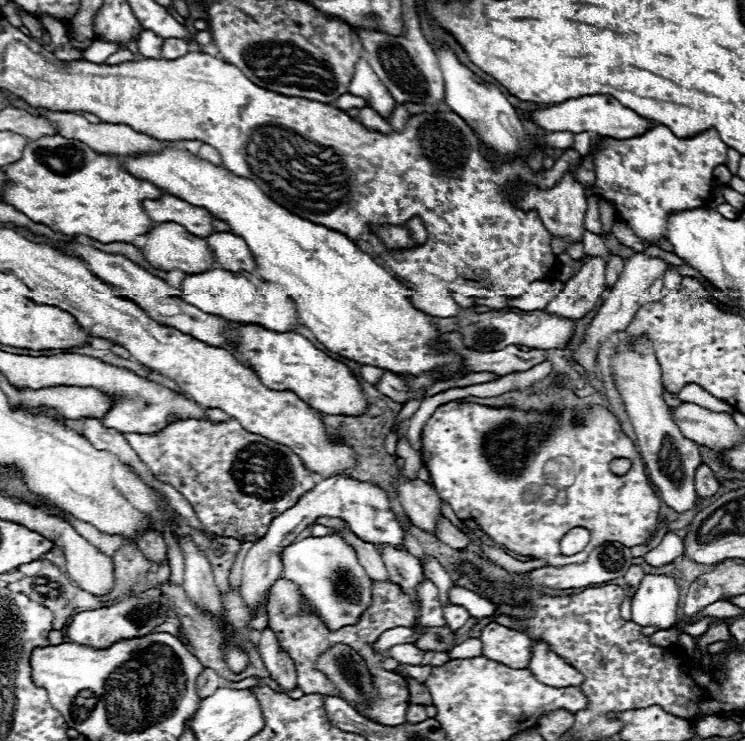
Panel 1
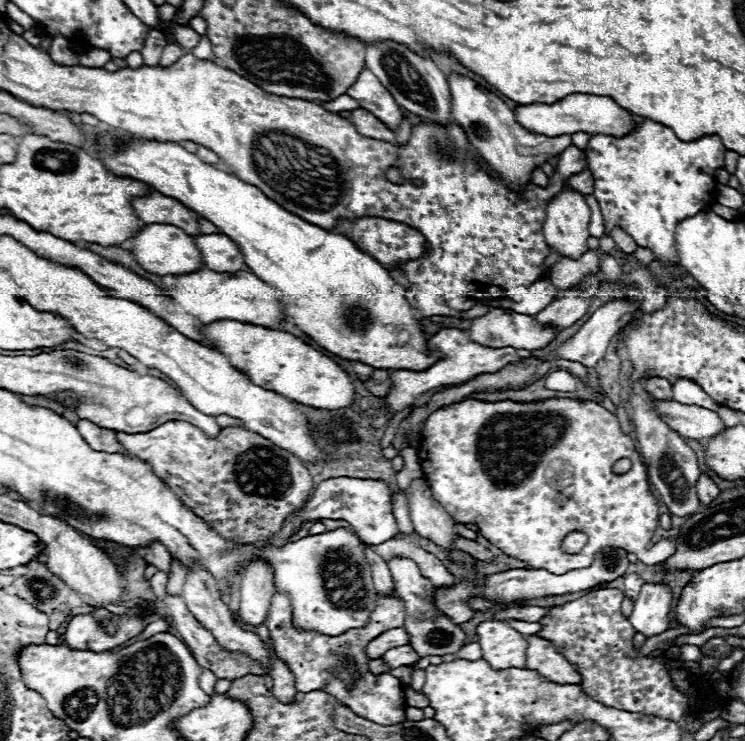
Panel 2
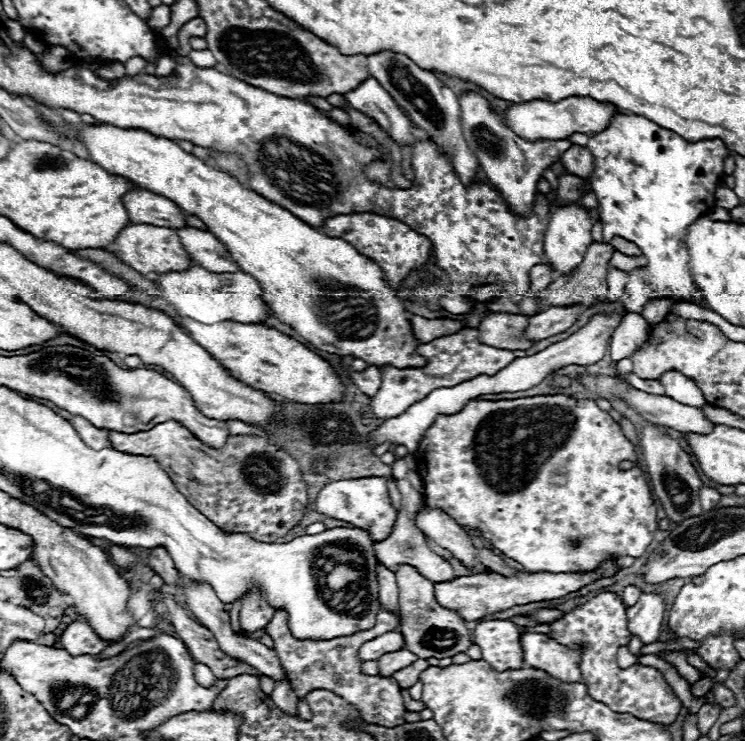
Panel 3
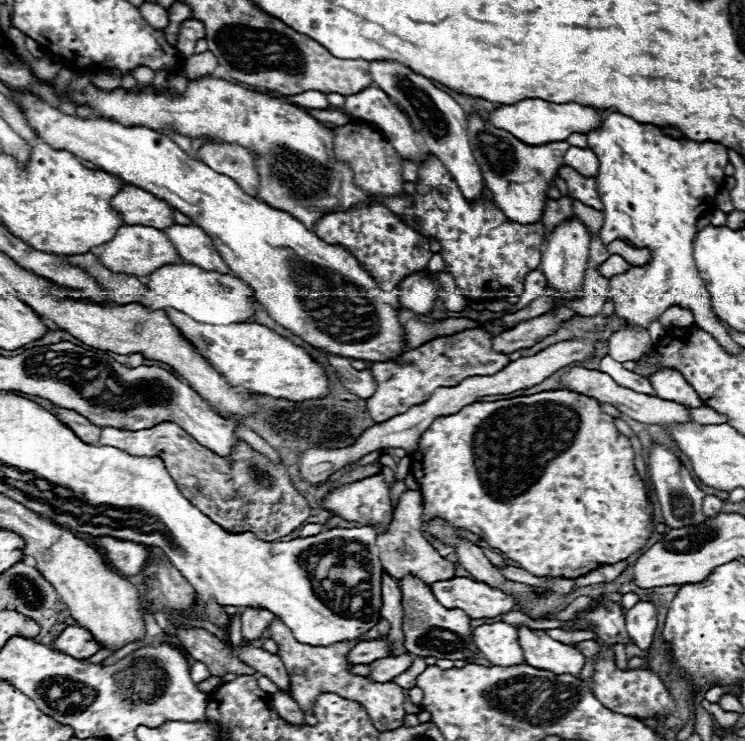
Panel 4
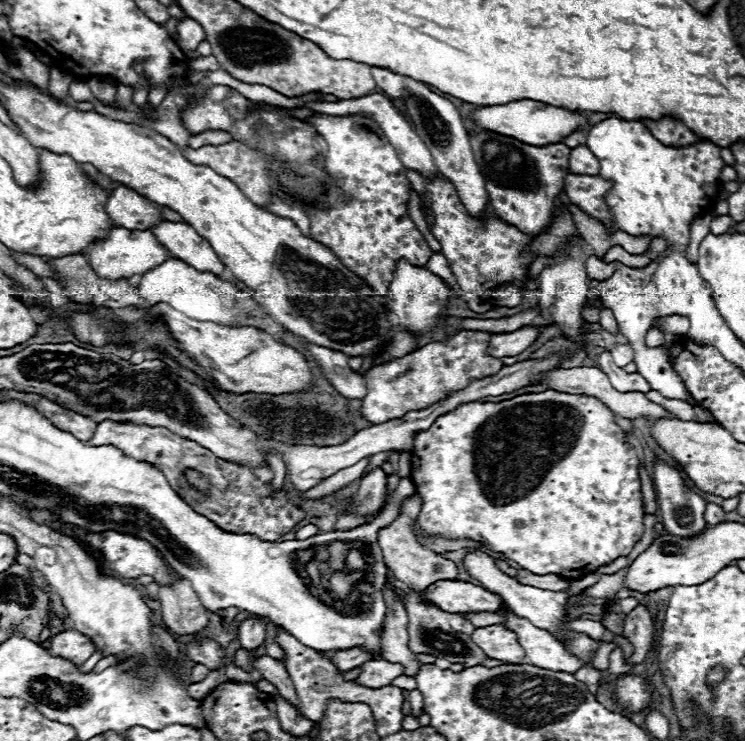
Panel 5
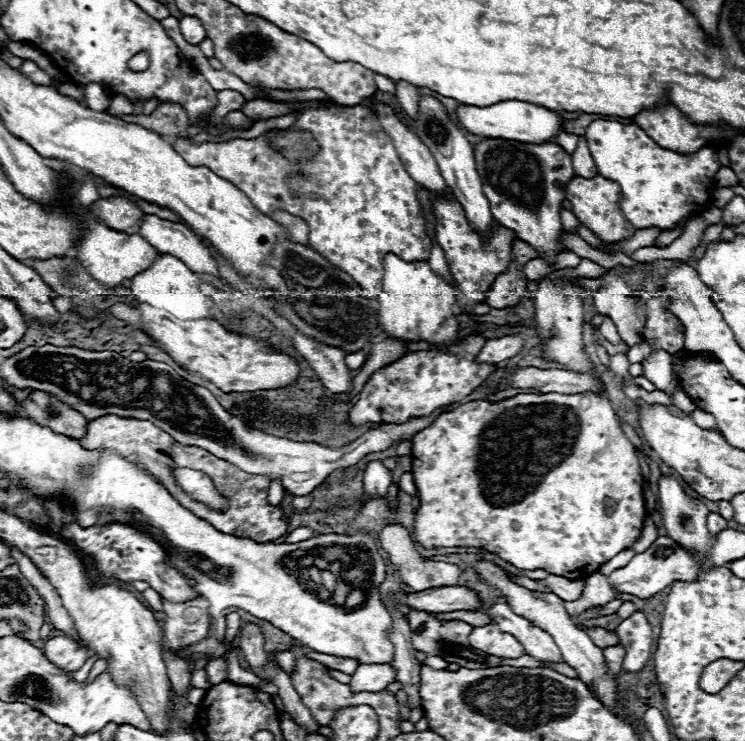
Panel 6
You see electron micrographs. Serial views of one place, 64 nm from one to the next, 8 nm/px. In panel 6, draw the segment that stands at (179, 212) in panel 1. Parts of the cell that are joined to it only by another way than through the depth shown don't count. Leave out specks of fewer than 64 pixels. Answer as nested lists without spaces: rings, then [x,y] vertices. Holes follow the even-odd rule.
[[[106,198],[98,200],[90,206],[90,212],[110,230],[116,232],[126,232],[126,234],[136,234],[140,228],[140,218],[142,210],[136,208],[130,200],[126,198]]]

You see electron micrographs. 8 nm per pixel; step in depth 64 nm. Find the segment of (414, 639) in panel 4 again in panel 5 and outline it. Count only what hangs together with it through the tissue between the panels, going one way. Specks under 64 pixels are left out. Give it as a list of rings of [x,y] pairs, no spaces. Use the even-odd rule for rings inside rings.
[[[410,590],[406,594],[406,612],[408,612],[408,648],[416,654],[430,654],[434,658],[444,658],[448,662],[458,662],[464,668],[480,666],[488,660],[488,656],[470,640],[474,626],[464,620],[460,614],[442,612],[436,606],[428,606],[420,602],[420,594]]]

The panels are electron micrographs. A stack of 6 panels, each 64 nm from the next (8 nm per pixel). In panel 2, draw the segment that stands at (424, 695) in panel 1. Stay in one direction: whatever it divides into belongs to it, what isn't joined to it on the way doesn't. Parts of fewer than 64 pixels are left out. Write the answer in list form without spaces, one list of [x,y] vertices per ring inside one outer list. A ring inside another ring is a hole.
[[[404,686],[404,700],[406,700],[406,704],[412,706],[412,708],[426,708],[426,706],[428,706],[426,696],[424,696],[422,692],[416,694],[410,686]]]

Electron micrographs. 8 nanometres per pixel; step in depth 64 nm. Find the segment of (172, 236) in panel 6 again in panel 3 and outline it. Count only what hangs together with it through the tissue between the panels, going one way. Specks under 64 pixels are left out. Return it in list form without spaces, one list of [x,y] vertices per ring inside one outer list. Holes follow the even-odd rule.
[[[178,228],[176,234],[192,262],[202,266],[204,270],[218,274],[238,270],[238,266],[230,260],[224,246],[214,238],[214,234],[198,228]]]

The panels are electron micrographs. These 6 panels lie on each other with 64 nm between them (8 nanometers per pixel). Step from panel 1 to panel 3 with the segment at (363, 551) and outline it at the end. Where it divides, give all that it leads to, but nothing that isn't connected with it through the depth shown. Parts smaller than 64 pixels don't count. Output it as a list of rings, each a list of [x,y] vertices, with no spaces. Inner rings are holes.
[[[378,564],[376,576],[378,576],[378,582],[380,582],[380,602],[382,602],[382,608],[384,610],[392,610],[396,614],[398,612],[398,586],[396,586],[394,572],[390,572],[388,568]]]

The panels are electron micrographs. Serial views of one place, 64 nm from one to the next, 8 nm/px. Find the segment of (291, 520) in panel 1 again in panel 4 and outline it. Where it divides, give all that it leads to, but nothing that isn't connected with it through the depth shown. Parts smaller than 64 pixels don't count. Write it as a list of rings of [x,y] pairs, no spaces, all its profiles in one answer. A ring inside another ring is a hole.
[[[380,472],[350,486],[330,490],[324,506],[346,520],[360,522],[362,526],[380,522],[378,532],[386,532],[392,520],[388,494],[388,484],[384,480],[384,474]],[[246,608],[242,612],[242,638],[252,644],[256,640],[262,638],[262,634],[268,630],[268,626],[272,624],[274,616],[266,610],[252,610]]]

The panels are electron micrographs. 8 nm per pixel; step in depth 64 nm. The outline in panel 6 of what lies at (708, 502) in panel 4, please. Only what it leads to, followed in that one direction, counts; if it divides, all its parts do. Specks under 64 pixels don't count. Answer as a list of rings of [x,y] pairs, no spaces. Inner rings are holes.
[[[708,514],[708,530],[712,534],[712,538],[716,538],[716,534],[720,534],[720,530],[726,530],[728,522],[720,516],[720,514]]]

